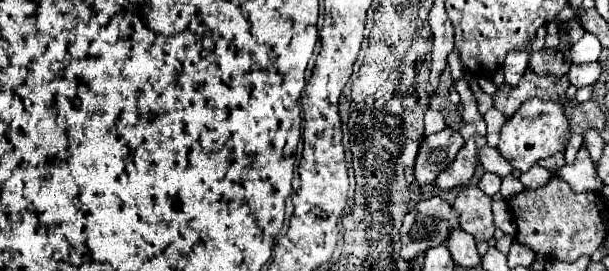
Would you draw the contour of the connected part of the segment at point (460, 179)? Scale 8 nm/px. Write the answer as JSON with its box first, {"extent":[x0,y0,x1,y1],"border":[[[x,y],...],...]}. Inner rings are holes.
{"extent":[435,137,477,191],"border":[[[471,137],[457,153],[457,159],[453,161],[453,165],[449,165],[443,173],[439,173],[439,177],[435,179],[435,187],[439,191],[465,187],[473,177],[475,167],[477,167],[477,145],[475,145],[475,139]]]}

